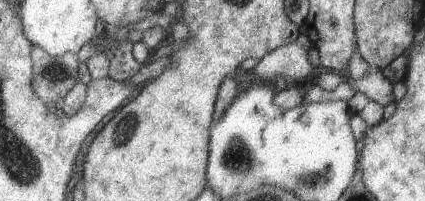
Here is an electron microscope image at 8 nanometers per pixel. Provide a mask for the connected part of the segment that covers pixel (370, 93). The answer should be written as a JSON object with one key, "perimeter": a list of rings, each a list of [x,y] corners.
{"perimeter":[[[372,68],[369,75],[365,75],[362,79],[357,81],[351,81],[348,79],[348,73],[344,75],[345,81],[350,84],[350,87],[356,89],[361,93],[364,93],[369,99],[379,102],[386,107],[391,103],[395,103],[395,97],[393,96],[393,81],[385,77],[382,69]]]}

